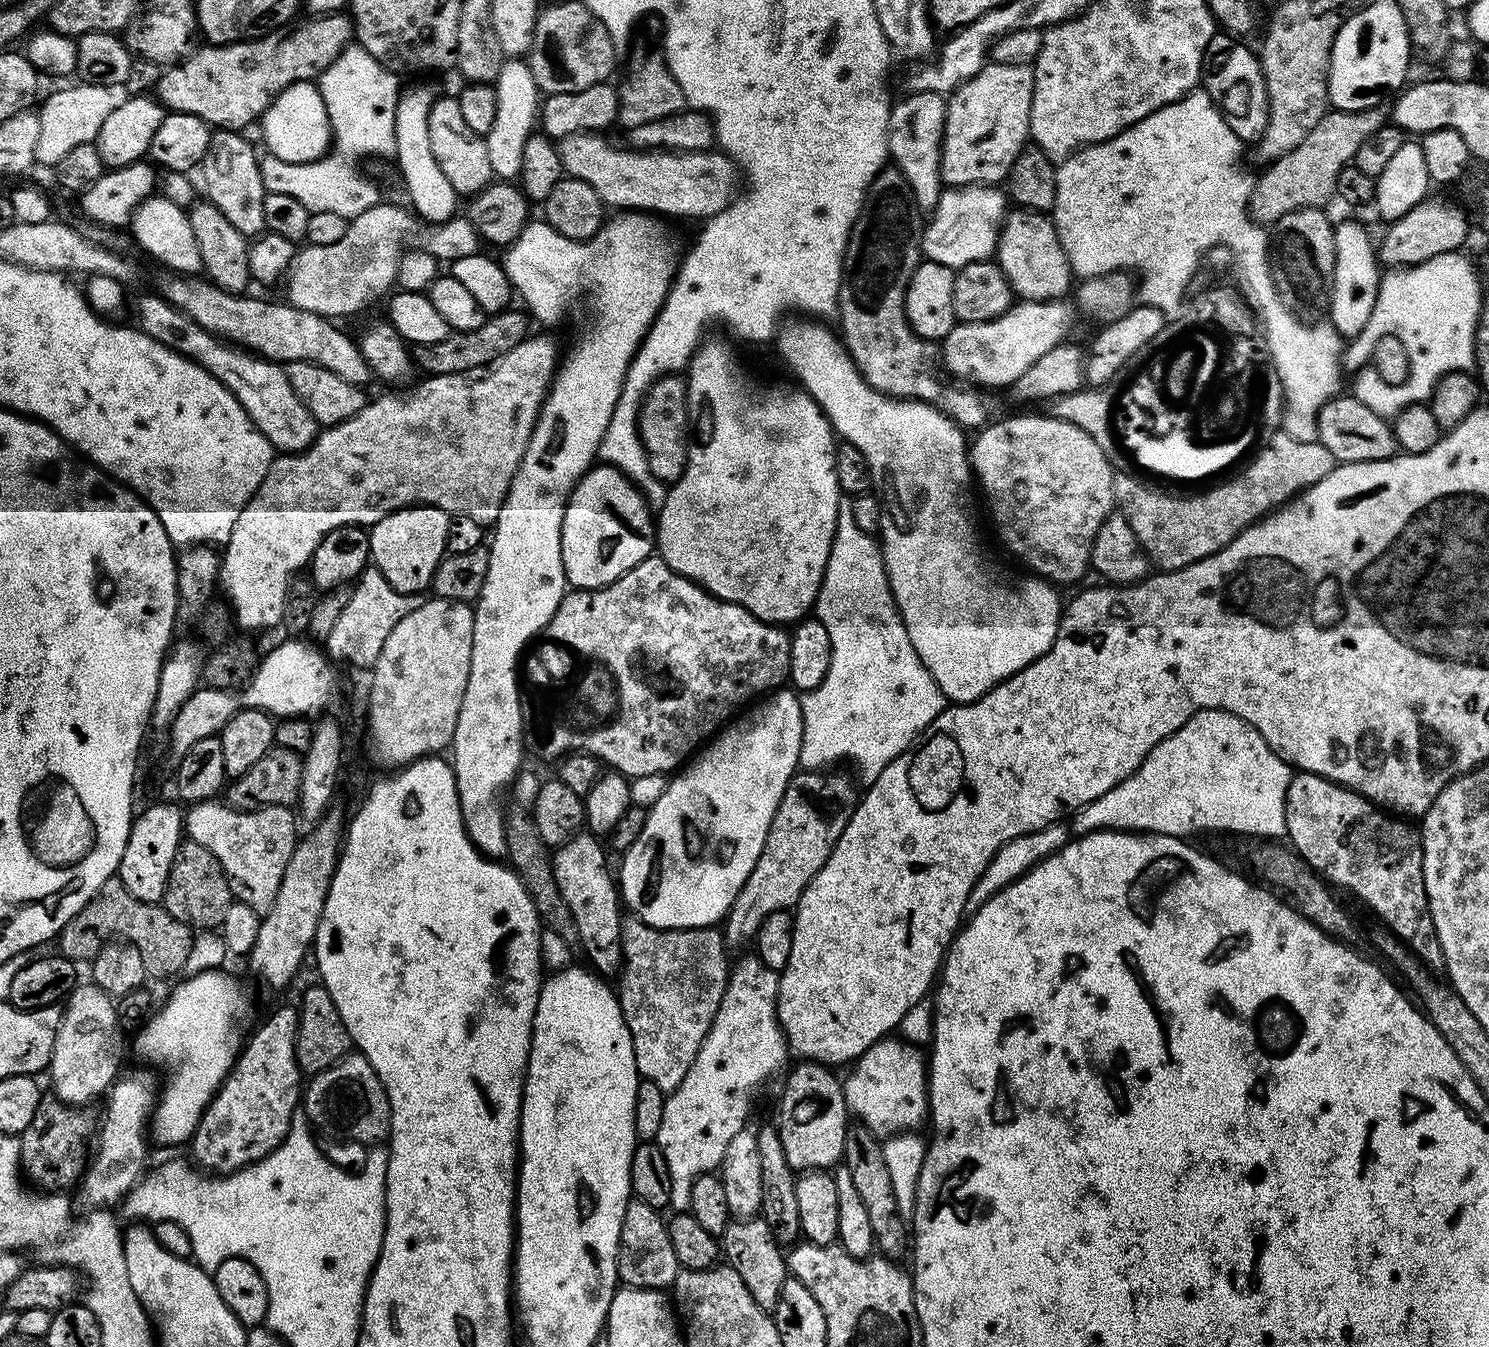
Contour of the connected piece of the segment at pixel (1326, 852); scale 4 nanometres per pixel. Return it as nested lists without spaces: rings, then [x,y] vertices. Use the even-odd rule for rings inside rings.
[[[1297,771],[1286,790],[1284,831],[1287,839],[1292,839],[1290,844],[1297,857],[1305,860],[1329,885],[1345,888],[1350,895],[1357,896],[1376,915],[1375,919],[1387,926],[1415,956],[1429,968],[1440,970],[1444,968],[1444,955],[1426,898],[1420,834],[1404,820],[1407,819],[1389,814],[1360,793],[1313,772]]]

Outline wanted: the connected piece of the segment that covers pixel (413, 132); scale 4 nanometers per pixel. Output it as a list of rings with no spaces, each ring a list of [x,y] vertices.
[[[416,84],[413,88],[405,87],[398,98],[398,106],[394,114],[394,134],[396,135],[396,154],[394,163],[400,167],[400,176],[404,179],[404,188],[408,191],[407,203],[411,211],[421,221],[429,225],[445,224],[457,215],[456,200],[458,193],[450,186],[450,178],[442,174],[442,166],[438,166],[438,158],[434,158],[434,150],[430,150],[430,134],[428,119],[432,103],[438,99],[424,84]]]

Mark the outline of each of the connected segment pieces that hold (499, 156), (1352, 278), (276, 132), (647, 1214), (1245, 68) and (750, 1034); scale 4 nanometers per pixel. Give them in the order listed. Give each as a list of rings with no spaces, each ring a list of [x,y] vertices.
[[[520,58],[505,59],[502,70],[495,78],[494,87],[496,90],[494,126],[490,126],[490,130],[484,136],[484,145],[493,173],[501,181],[512,182],[520,174],[522,146],[526,144],[526,138],[537,127],[542,93],[536,87],[534,74],[530,74],[527,63]]]
[[[1344,220],[1335,225],[1334,236],[1334,274],[1328,292],[1330,298],[1329,321],[1341,337],[1359,337],[1361,330],[1373,313],[1377,302],[1382,270],[1375,243],[1371,242],[1367,230],[1354,220]]]
[[[303,80],[286,86],[272,99],[272,105],[262,117],[264,144],[271,155],[284,162],[314,162],[329,151],[333,143],[332,127],[322,102],[322,94],[315,83]]]
[[[629,1199],[625,1206],[620,1230],[620,1245],[616,1251],[616,1276],[623,1285],[631,1288],[654,1288],[664,1290],[681,1271],[678,1258],[671,1246],[665,1217],[646,1202]]]
[[[1224,30],[1217,31],[1216,35],[1210,38],[1202,58],[1202,88],[1216,103],[1216,108],[1224,115],[1226,126],[1230,126],[1230,130],[1234,130],[1237,138],[1242,142],[1248,142],[1248,140],[1256,142],[1263,136],[1268,125],[1268,91],[1260,69],[1259,55],[1253,49],[1251,52],[1246,45],[1239,44],[1236,40],[1239,39],[1235,35]]]
[[[762,965],[760,968],[760,1002],[738,1002],[720,999],[720,1008],[716,1012],[714,1022],[706,1034],[698,1050],[690,1070],[680,1085],[667,1093],[665,1102],[659,1109],[660,1125],[656,1128],[655,1144],[662,1150],[662,1158],[666,1158],[666,1166],[670,1170],[670,1194],[668,1202],[673,1213],[687,1213],[690,1202],[690,1190],[699,1174],[708,1174],[719,1169],[724,1161],[726,1146],[732,1135],[741,1131],[744,1119],[751,1110],[752,1095],[756,1087],[767,1076],[772,1076],[780,1068],[786,1053],[784,1031],[780,1028],[780,1020],[776,1017],[776,991],[780,985],[777,969]]]

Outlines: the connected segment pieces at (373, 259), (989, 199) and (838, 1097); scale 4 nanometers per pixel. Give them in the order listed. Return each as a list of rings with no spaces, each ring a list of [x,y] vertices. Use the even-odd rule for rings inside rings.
[[[387,202],[375,204],[351,217],[336,242],[305,243],[304,249],[294,253],[292,260],[290,256],[286,264],[287,303],[319,316],[340,318],[336,316],[352,316],[374,294],[388,287],[391,289],[397,283],[400,253],[405,251],[408,236],[415,234],[418,225],[417,217],[404,208]]]
[[[962,184],[959,186],[948,186],[941,191],[939,198],[936,199],[936,207],[931,209],[930,215],[932,216],[928,220],[928,225],[923,225],[922,231],[920,233],[920,251],[929,260],[936,260],[942,266],[953,270],[959,270],[962,266],[969,264],[970,262],[978,262],[979,260],[989,259],[995,253],[996,241],[998,239],[998,225],[1002,220],[1002,211],[1000,212],[1000,207],[1003,206],[1004,200],[1006,201],[1006,196],[999,187],[993,186],[991,184]]]
[[[815,1062],[796,1063],[800,1064],[789,1070],[784,1080],[784,1093],[780,1096],[778,1131],[782,1150],[786,1150],[786,1162],[790,1162],[794,1170],[801,1166],[828,1170],[844,1159],[844,1133],[849,1123],[847,1120],[850,1120],[844,1102],[844,1086],[841,1077],[836,1077],[831,1067]]]

